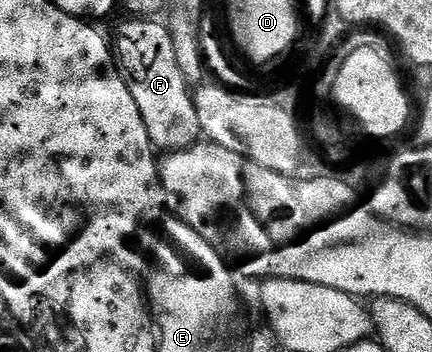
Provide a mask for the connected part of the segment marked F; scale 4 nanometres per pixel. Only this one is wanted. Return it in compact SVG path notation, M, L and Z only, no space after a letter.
M130 20L118 30L116 61L122 78L144 116L152 144L162 152L186 150L203 137L199 117L196 116L191 83L187 82L180 64L176 64L173 33L165 30L158 20Z

